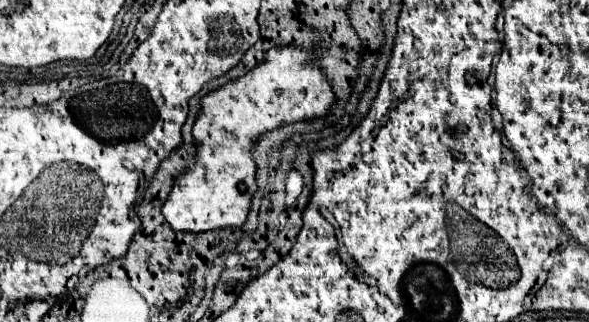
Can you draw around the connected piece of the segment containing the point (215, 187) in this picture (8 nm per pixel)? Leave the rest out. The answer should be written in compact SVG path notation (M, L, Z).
M274 47L268 51L266 61L246 73L244 77L210 91L202 97L202 111L198 121L194 123L194 139L198 141L198 159L184 175L174 181L172 193L166 199L162 213L172 225L174 231L208 231L220 227L242 227L250 209L250 199L256 191L256 165L252 159L252 143L266 131L282 127L286 123L294 123L300 119L322 117L328 113L330 105L334 103L334 95L330 91L330 83L320 73L316 65L310 63L312 55L308 51L300 51L294 47Z

